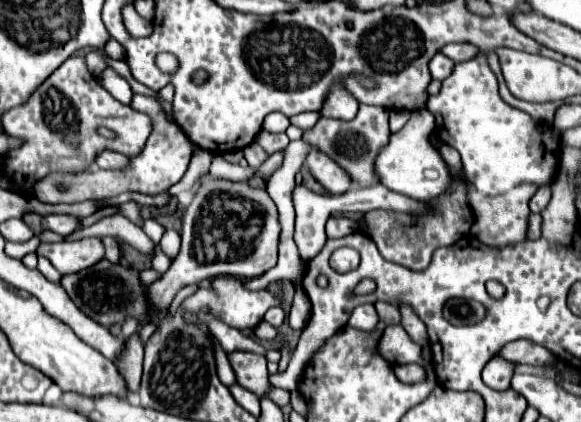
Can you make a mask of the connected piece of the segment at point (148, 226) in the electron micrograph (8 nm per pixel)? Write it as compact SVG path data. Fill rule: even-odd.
M148 218L148 220L142 222L142 230L146 232L146 236L148 236L152 242L160 242L160 236L164 234L164 228L162 228L156 220L152 220L152 218Z

